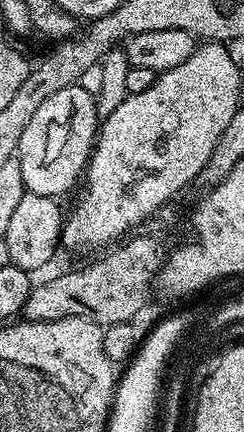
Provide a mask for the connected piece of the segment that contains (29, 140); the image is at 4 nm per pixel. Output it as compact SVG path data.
M79 84L60 88L60 92L48 96L48 100L36 108L32 120L28 120L28 128L24 128L24 136L20 136L16 151L27 191L36 196L61 199L62 194L68 193L74 185L77 187L86 163L90 161L99 125L95 95L86 92Z

